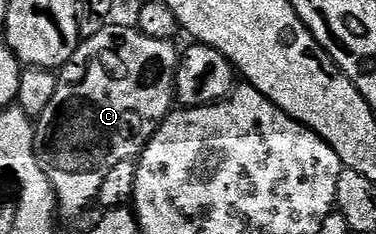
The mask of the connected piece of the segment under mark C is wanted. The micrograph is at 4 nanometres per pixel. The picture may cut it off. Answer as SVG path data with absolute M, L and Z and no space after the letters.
M111 24L94 32L91 36L86 37L80 43L78 50L73 54L73 58L69 58L69 62L64 68L58 69L58 84L56 93L53 94L52 101L49 102L44 112L39 115L35 124L35 157L41 166L41 170L45 174L45 178L51 184L57 197L57 212L60 217L75 216L87 203L94 201L101 190L102 182L108 177L110 170L118 163L125 162L132 158L138 157L148 142L153 138L153 134L158 130L159 123L173 111L175 99L175 75L177 74L177 66L179 65L180 49L169 40L158 40L157 38L149 38L138 27L131 26L126 28L123 24Z

